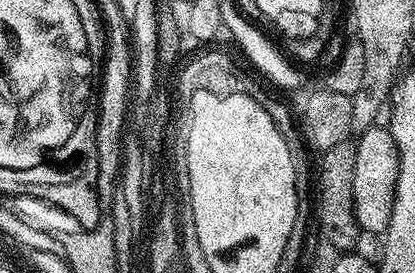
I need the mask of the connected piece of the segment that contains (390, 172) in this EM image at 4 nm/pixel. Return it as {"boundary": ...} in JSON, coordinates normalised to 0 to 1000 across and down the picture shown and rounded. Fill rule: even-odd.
{"boundary":[[[901,458],[884,469],[867,516],[865,553],[855,560],[855,663],[851,667],[855,795],[882,864],[918,868],[935,846],[959,663],[961,560],[957,524],[942,502],[935,462]]]}

